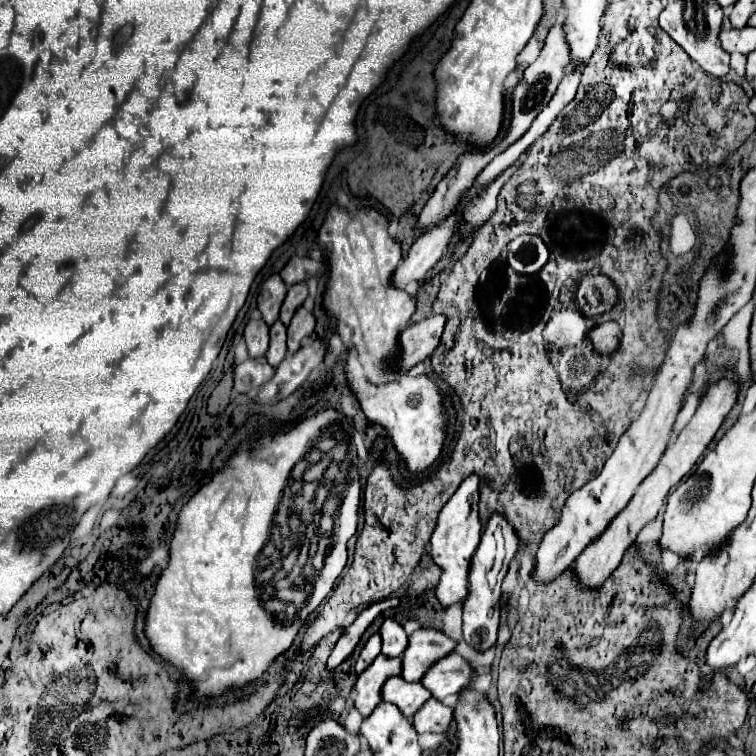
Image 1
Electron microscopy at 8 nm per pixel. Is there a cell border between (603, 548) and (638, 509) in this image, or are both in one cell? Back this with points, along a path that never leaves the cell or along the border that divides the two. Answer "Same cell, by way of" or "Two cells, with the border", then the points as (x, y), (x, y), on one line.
Same cell, by way of (622, 523)

